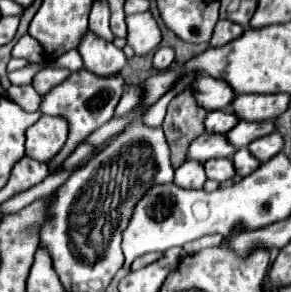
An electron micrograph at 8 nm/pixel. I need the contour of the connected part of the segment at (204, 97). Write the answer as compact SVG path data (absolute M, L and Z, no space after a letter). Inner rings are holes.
M199 75L193 83L191 83L193 91L197 91L197 103L201 103L201 107L205 107L207 111L213 109L225 109L231 105L235 93L233 89L221 81L221 79L213 79L209 75Z

